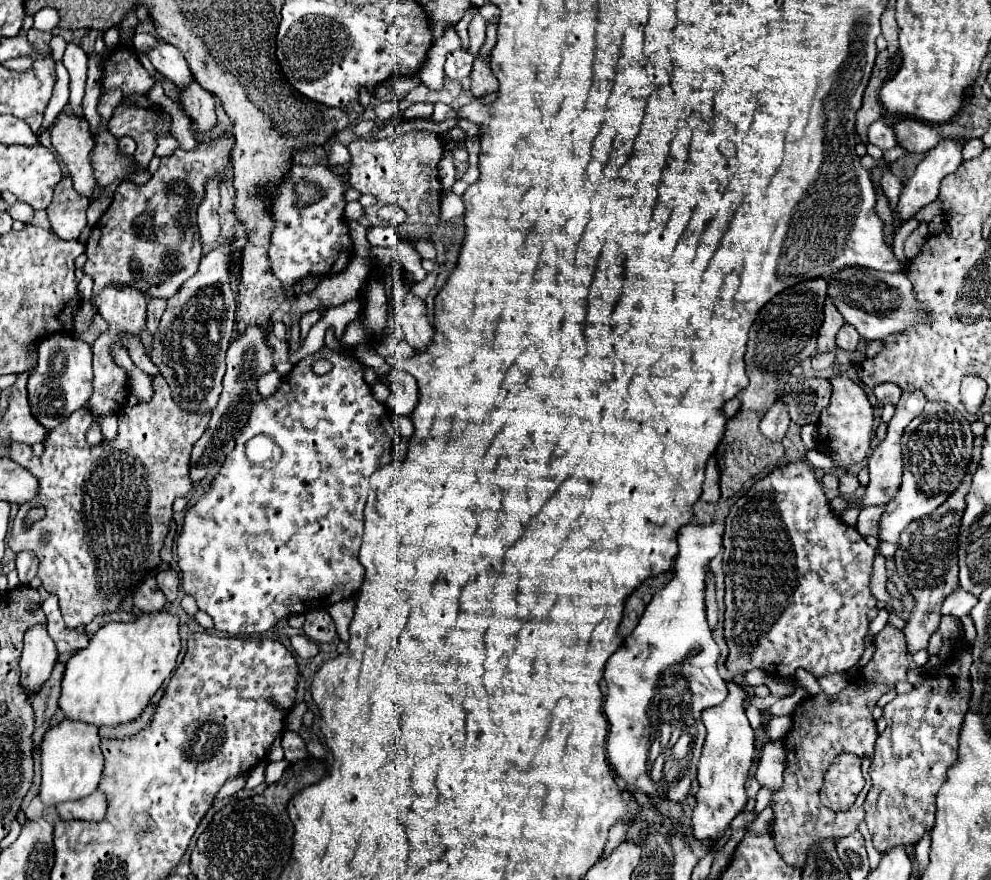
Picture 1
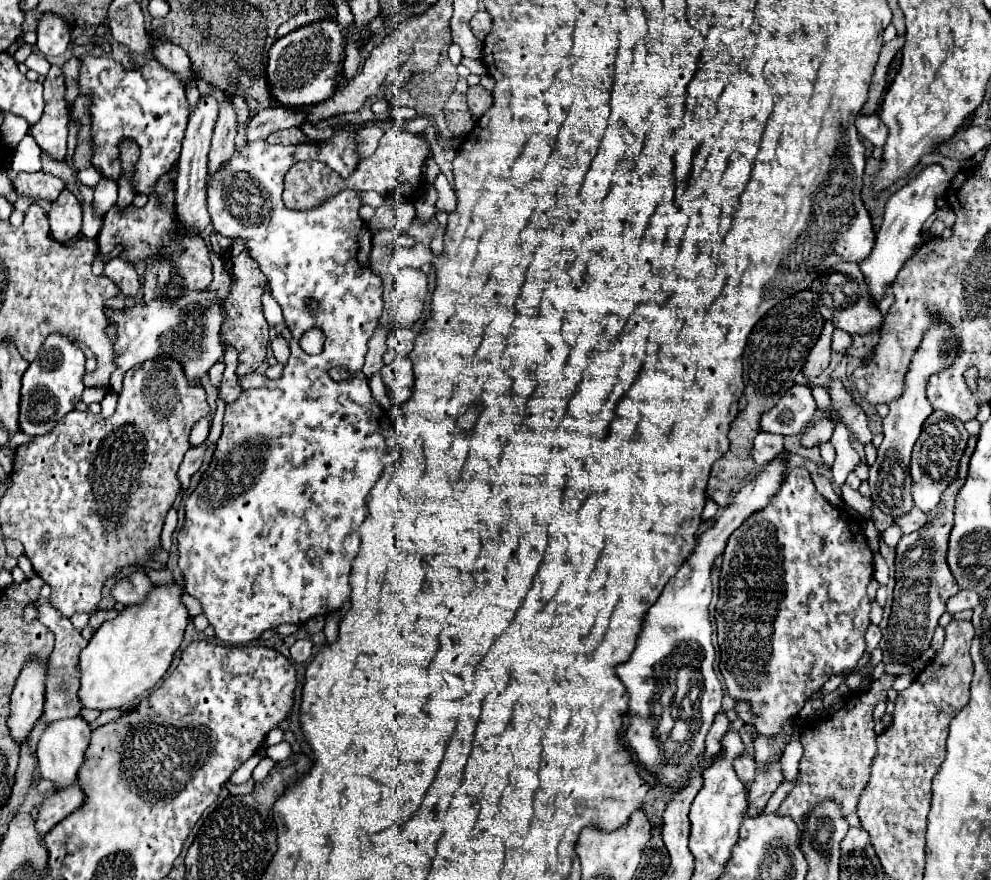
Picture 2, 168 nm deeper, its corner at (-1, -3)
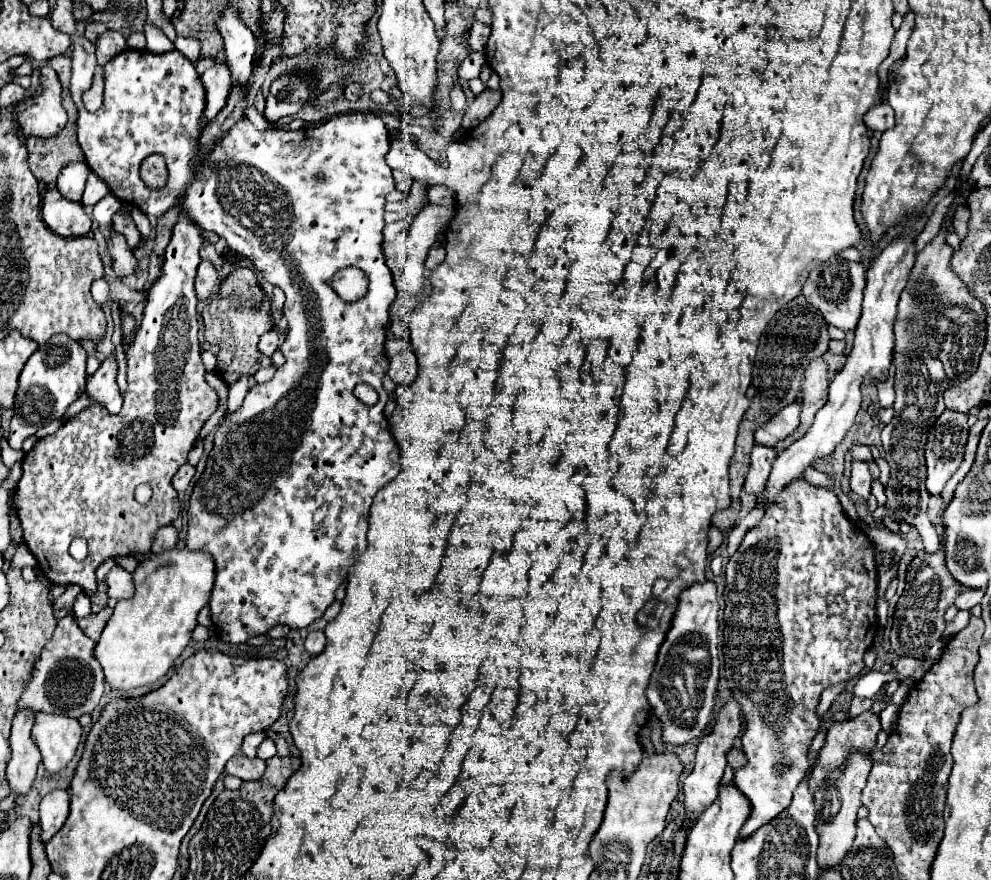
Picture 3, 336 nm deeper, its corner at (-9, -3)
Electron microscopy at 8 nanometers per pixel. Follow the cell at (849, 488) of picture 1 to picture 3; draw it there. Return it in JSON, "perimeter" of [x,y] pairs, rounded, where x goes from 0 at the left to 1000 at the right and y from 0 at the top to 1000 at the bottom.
{"perimeter":[[[860,523],[858,555],[860,555],[866,564],[876,566],[876,561],[878,561],[878,550],[880,550],[880,541],[878,541],[876,527],[874,527],[874,525],[868,525],[868,523]]]}

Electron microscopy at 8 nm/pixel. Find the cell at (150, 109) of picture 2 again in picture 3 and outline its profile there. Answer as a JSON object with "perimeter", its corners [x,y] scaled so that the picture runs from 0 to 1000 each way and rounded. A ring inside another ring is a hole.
{"perimeter":[[[77,43],[75,50],[73,50],[71,105],[73,105],[73,114],[79,123],[79,161],[83,166],[83,173],[87,177],[91,193],[95,193],[109,209],[109,214],[113,216],[113,220],[119,227],[123,227],[123,230],[131,227],[135,234],[145,239],[145,243],[149,243],[149,245],[163,245],[186,220],[184,236],[190,241],[190,245],[202,259],[218,264],[222,270],[226,270],[234,284],[252,293],[256,305],[272,323],[283,325],[289,334],[287,359],[291,364],[291,377],[289,377],[287,391],[283,393],[283,398],[289,407],[289,414],[279,420],[279,425],[272,434],[256,436],[252,441],[252,445],[248,448],[246,459],[238,468],[228,470],[226,480],[220,484],[216,509],[214,509],[210,525],[208,525],[208,534],[202,541],[202,545],[198,548],[196,559],[192,564],[188,623],[210,627],[214,632],[216,641],[218,641],[218,661],[216,661],[210,689],[214,693],[214,707],[220,716],[220,723],[226,730],[234,730],[234,732],[250,730],[254,723],[262,723],[262,720],[272,718],[279,709],[291,709],[293,714],[309,714],[317,705],[327,700],[329,691],[337,684],[339,668],[351,661],[351,645],[361,639],[363,630],[371,620],[369,605],[371,605],[371,580],[373,580],[375,566],[387,550],[392,550],[396,543],[400,543],[402,536],[406,534],[404,509],[402,509],[402,502],[398,500],[394,482],[387,473],[387,461],[392,457],[392,448],[385,439],[385,427],[392,420],[392,409],[390,409],[390,402],[387,402],[387,386],[390,386],[390,375],[392,375],[392,368],[394,368],[394,345],[400,339],[400,323],[398,323],[398,316],[396,316],[392,302],[387,300],[387,291],[385,291],[385,284],[383,284],[385,282],[385,259],[387,259],[387,248],[385,248],[387,230],[390,230],[387,225],[390,225],[392,218],[396,218],[400,214],[396,193],[390,186],[390,173],[394,170],[394,152],[392,152],[383,132],[369,130],[369,127],[343,130],[343,132],[331,136],[329,141],[313,143],[313,145],[305,145],[305,148],[291,148],[291,150],[287,150],[287,148],[266,148],[266,150],[262,150],[262,148],[256,145],[256,141],[252,136],[242,136],[228,152],[224,164],[218,166],[218,170],[210,177],[210,182],[200,193],[200,198],[196,198],[190,182],[196,180],[198,168],[200,168],[202,132],[206,127],[206,100],[204,100],[204,93],[202,93],[198,77],[190,70],[190,66],[180,57],[172,57],[172,59],[165,59],[165,61],[153,61],[149,57],[125,57],[125,59],[121,59],[109,73],[105,73],[105,118],[97,127],[89,127],[83,118],[83,107],[93,98],[97,75],[99,75],[97,52],[93,48],[89,48],[87,43]],[[151,175],[163,175],[165,182],[168,182],[168,189],[170,189],[170,207],[161,216],[149,216],[145,211],[145,207],[141,205],[141,186]],[[321,198],[327,200],[325,207],[319,205]],[[351,302],[363,305],[371,314],[369,336],[363,339],[363,341],[357,341],[357,343],[347,343],[333,325],[337,311],[345,305],[351,305]],[[365,434],[373,436],[381,445],[381,457],[377,461],[371,461],[357,450],[357,439],[365,436]]]}

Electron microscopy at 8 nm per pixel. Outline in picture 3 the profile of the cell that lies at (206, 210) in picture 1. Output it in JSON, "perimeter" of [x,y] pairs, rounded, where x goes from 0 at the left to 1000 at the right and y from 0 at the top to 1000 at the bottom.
{"perimeter":[[[230,7],[228,9],[228,14],[220,23],[220,32],[222,32],[222,39],[226,43],[228,75],[232,77],[234,93],[238,93],[238,98],[242,102],[246,102],[250,98],[252,86],[254,86],[256,41],[246,30],[246,25],[240,20],[236,7]]]}

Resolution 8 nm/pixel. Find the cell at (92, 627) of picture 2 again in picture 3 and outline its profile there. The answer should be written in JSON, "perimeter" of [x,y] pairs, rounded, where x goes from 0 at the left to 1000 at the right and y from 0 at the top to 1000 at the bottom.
{"perimeter":[[[107,689],[107,691],[101,693],[99,698],[91,698],[89,702],[81,702],[81,705],[79,705],[79,711],[83,714],[83,718],[85,718],[89,725],[93,725],[93,727],[97,730],[97,727],[101,725],[101,720],[103,720],[107,707],[111,705],[111,700],[113,700],[113,691]]]}

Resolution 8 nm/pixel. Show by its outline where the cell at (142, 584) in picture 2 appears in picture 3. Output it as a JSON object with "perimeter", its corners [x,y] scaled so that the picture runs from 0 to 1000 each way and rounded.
{"perimeter":[[[115,643],[109,655],[107,655],[107,664],[109,664],[109,677],[123,682],[123,680],[131,680],[135,677],[135,659],[133,652],[127,650],[121,643]]]}

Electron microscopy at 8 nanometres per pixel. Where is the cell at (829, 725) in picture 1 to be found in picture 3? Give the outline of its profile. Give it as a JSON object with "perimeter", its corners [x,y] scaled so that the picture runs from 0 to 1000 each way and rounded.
{"perimeter":[[[874,807],[870,809],[868,814],[862,814],[862,816],[856,816],[854,820],[848,820],[848,823],[842,823],[836,834],[834,834],[834,845],[831,850],[827,852],[825,857],[825,866],[819,875],[819,882],[817,882],[817,900],[823,900],[829,891],[829,886],[834,886],[834,882],[842,875],[842,873],[848,873],[850,866],[854,868],[854,859],[862,857],[862,855],[874,855],[874,859],[880,857],[882,848],[884,848],[884,834],[888,830],[888,816],[886,811]]]}

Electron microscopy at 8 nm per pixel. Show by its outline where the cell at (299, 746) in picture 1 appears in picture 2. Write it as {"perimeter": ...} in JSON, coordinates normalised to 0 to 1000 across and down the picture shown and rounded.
{"perimeter":[[[283,843],[283,845],[279,845],[279,848],[268,848],[266,857],[268,857],[270,861],[274,861],[276,866],[281,866],[281,864],[289,864],[289,859],[293,859],[295,852],[293,852],[293,845],[291,845],[291,843]]]}

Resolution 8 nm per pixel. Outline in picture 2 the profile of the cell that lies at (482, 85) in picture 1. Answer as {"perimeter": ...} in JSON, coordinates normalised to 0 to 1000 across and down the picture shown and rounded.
{"perimeter":[[[476,98],[472,102],[472,125],[478,134],[484,134],[496,118],[496,107],[486,98]]]}

